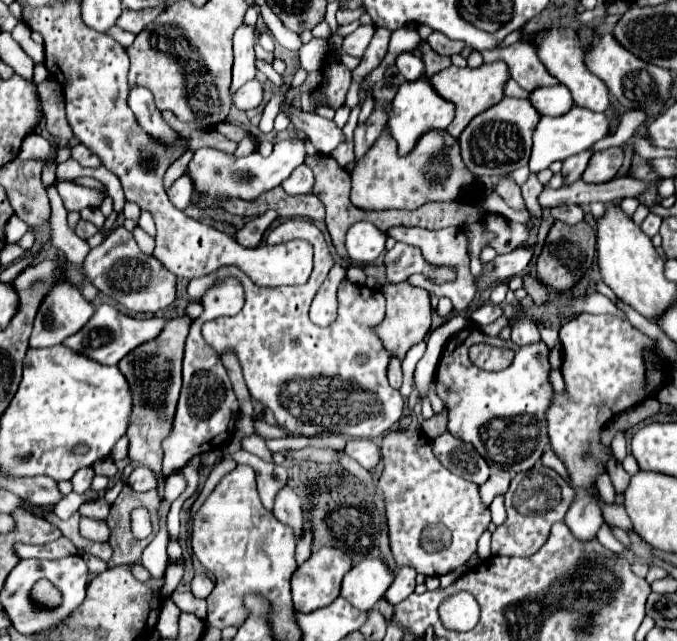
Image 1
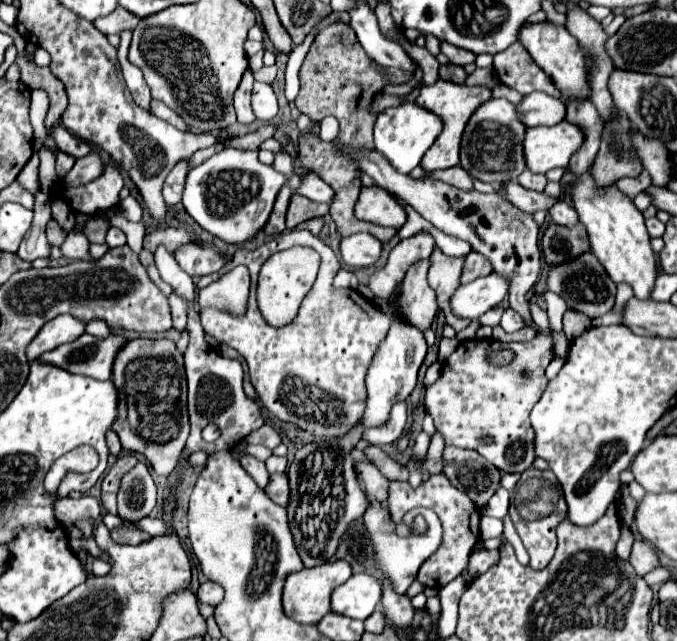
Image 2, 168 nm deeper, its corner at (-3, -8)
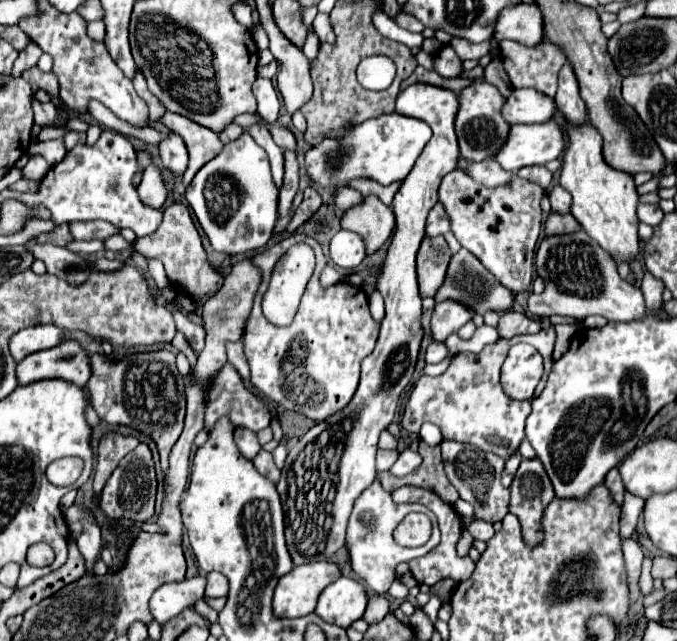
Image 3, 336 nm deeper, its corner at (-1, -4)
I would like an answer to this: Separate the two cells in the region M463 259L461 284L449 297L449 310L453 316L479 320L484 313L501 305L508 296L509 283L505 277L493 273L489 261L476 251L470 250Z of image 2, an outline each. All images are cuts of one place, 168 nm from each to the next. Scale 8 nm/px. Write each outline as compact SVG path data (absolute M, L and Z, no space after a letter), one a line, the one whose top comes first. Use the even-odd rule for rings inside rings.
M470 250L463 259L462 274L460 275L462 285L467 285L471 281L475 281L475 279L493 273L492 265L489 264L489 261L485 260L485 257L480 256L476 251Z
M490 273L462 285L449 297L449 310L453 316L465 320L479 320L479 317L498 307L508 296L509 283L505 277Z

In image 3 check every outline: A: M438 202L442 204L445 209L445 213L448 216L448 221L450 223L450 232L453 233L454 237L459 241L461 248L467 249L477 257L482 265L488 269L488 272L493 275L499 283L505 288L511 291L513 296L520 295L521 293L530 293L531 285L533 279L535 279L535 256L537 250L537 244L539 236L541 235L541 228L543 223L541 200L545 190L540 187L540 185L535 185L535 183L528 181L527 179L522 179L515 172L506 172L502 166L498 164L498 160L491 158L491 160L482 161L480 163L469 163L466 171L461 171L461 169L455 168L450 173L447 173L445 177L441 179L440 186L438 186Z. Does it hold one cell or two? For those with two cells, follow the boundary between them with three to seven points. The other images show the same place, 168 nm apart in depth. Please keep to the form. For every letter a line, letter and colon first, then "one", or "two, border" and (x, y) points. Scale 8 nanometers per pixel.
A: two, border (464, 171), (480, 184), (491, 187), (505, 185), (515, 173)

